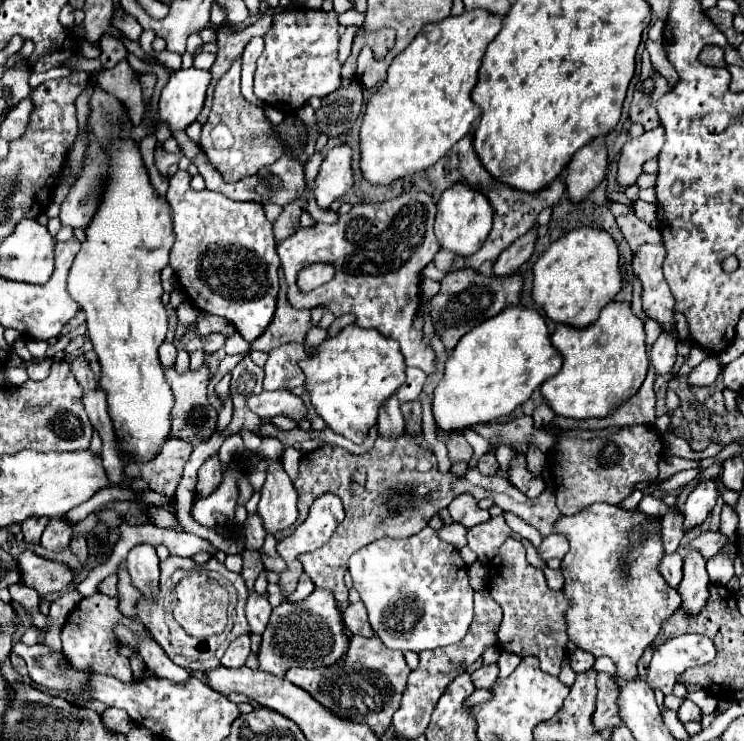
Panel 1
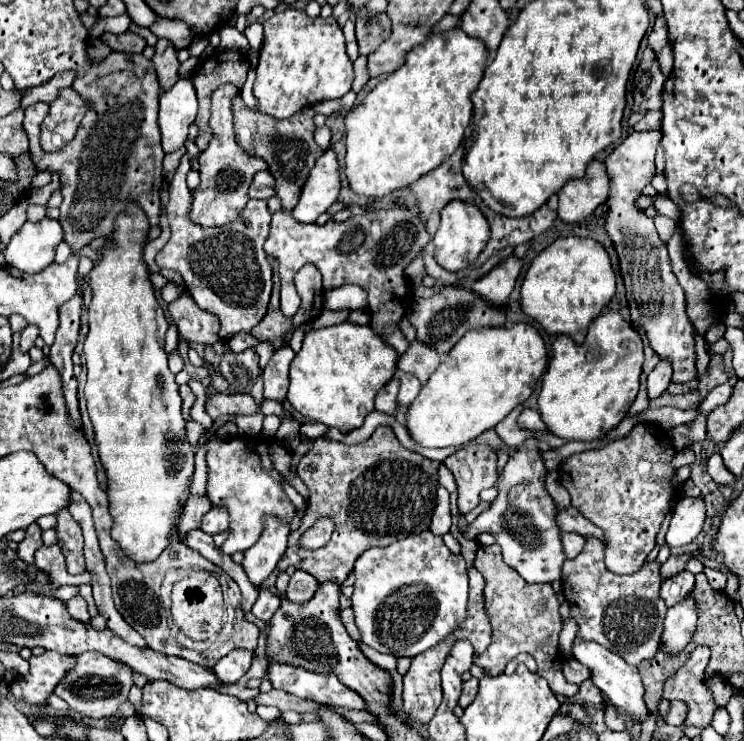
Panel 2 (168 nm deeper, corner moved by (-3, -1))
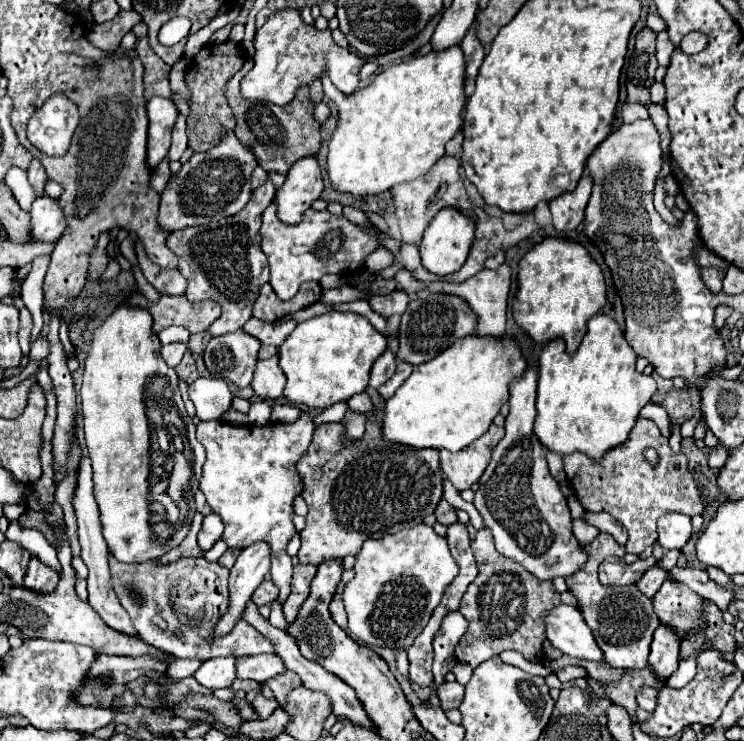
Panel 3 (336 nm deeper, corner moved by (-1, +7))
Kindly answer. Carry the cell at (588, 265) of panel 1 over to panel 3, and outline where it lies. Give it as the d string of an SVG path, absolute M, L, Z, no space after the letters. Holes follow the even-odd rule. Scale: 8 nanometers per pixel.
M547 238L529 250L519 262L517 284L519 288L512 304L515 322L537 344L547 344L555 338L565 340L569 354L581 344L589 318L605 306L605 280L601 268L581 244L571 240ZM522 306L529 306L529 310L522 311Z

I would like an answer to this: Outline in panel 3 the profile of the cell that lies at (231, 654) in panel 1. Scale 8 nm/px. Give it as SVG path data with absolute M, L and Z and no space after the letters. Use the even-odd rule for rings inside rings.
M227 656L205 660L201 668L195 672L195 680L209 690L231 686L235 680L235 658Z

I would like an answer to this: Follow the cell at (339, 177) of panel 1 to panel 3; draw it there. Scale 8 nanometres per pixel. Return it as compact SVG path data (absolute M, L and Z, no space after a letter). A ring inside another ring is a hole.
M301 158L287 172L283 186L275 192L277 216L285 224L297 224L303 212L315 202L323 192L323 178L317 158Z

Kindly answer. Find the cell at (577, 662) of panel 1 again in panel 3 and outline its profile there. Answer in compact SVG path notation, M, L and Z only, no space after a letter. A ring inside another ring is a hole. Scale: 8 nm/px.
M565 666L565 668L561 668L561 670L557 672L557 678L559 678L561 682L571 682L571 680L583 678L583 676L587 676L587 670L581 668L581 666Z

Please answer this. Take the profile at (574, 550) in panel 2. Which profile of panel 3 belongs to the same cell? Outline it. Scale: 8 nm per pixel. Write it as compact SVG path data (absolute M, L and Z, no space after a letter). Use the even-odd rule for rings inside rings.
M579 518L579 520L573 520L573 534L585 546L585 544L593 542L599 536L599 530L595 526L587 524L583 518Z

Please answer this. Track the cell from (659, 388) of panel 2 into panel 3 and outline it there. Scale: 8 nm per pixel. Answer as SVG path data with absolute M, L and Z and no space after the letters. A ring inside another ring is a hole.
M605 314L589 320L587 334L573 356L565 352L561 338L545 344L539 356L537 418L533 426L537 440L561 456L581 452L591 460L601 460L605 452L621 446L633 430L641 408L657 390L653 376L637 372L636 359L619 324Z

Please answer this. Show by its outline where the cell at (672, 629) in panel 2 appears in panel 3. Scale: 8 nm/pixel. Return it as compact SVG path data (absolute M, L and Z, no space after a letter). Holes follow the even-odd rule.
M659 626L651 642L649 668L661 682L665 682L677 670L677 664L679 664L679 640L673 634L673 628Z

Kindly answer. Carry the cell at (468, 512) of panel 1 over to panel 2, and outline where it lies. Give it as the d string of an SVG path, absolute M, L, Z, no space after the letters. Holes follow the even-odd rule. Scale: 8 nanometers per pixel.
M469 444L443 462L457 480L461 514L469 514L479 502L483 488L491 488L497 482L497 456L491 446Z

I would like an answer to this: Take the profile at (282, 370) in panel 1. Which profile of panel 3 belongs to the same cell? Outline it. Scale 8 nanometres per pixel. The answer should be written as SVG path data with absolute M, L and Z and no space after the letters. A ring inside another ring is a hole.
M277 356L259 360L255 366L255 378L251 382L251 388L261 398L281 398L285 386L285 374L281 372L277 364Z

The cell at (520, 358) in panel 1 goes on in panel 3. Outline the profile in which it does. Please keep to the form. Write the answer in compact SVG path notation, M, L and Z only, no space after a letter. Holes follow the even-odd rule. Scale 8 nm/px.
M475 334L457 340L451 348L443 350L431 362L419 364L411 376L401 384L401 388L385 402L385 416L381 422L383 440L413 446L413 448L447 448L459 452L487 432L499 408L509 400L509 384L513 378L521 376L525 370L525 356L515 340L503 338L479 338Z

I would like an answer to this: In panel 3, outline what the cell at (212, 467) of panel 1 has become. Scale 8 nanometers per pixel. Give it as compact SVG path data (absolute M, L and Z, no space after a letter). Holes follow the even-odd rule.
M197 512L195 518L193 518L189 536L187 536L175 550L167 552L167 554L161 558L165 564L177 562L177 558L183 558L183 556L187 556L187 558L199 558L199 556L203 556L203 552L197 548L197 532L199 532L199 528L201 528L201 520L203 520L203 516Z

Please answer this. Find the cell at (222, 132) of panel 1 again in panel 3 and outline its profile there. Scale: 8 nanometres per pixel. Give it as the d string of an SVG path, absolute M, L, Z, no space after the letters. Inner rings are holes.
M227 134L207 154L193 154L179 174L173 174L165 190L161 192L157 222L165 232L175 232L187 226L203 226L211 220L221 220L237 214L251 196L249 176L257 160L249 148L245 148L235 134Z

